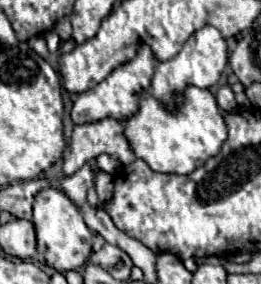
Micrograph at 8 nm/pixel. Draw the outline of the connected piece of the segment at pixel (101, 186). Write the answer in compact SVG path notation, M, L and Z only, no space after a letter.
M96 171L96 191L98 191L98 199L108 201L112 197L112 189L114 189L112 175L110 173L104 173L104 171Z

